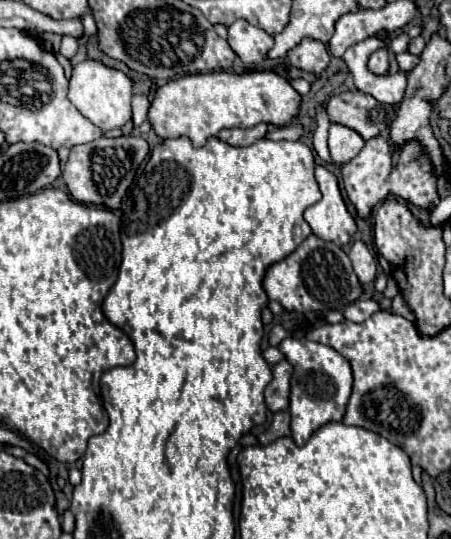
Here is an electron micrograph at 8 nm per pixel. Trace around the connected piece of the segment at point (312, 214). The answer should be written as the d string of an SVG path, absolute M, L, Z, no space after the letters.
M317 165L315 179L323 193L323 199L305 211L305 221L317 237L343 247L351 241L351 235L357 231L355 219L345 207L337 177L323 165Z

